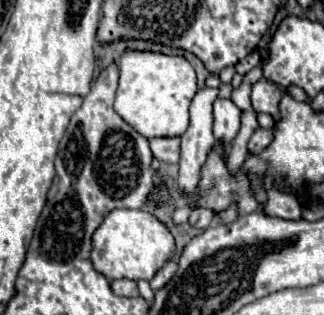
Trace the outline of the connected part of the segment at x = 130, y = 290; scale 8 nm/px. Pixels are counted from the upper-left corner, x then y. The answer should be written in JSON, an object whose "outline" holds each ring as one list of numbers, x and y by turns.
{"outline":[[114,280,112,282,112,290,118,296,140,296,138,294,138,286,134,280]]}

